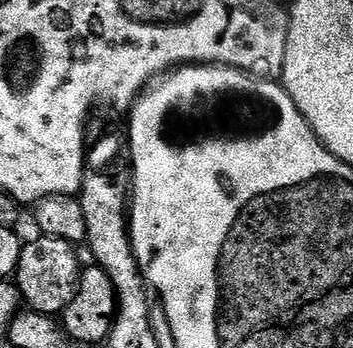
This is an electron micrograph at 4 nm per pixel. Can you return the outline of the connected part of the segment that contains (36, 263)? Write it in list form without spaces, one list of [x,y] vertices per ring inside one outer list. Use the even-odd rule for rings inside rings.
[[[40,235],[39,240],[24,243],[21,262],[17,273],[17,287],[22,300],[30,311],[44,312],[54,317],[62,313],[75,296],[75,289],[81,275],[81,263],[75,257],[76,245],[61,238]]]

